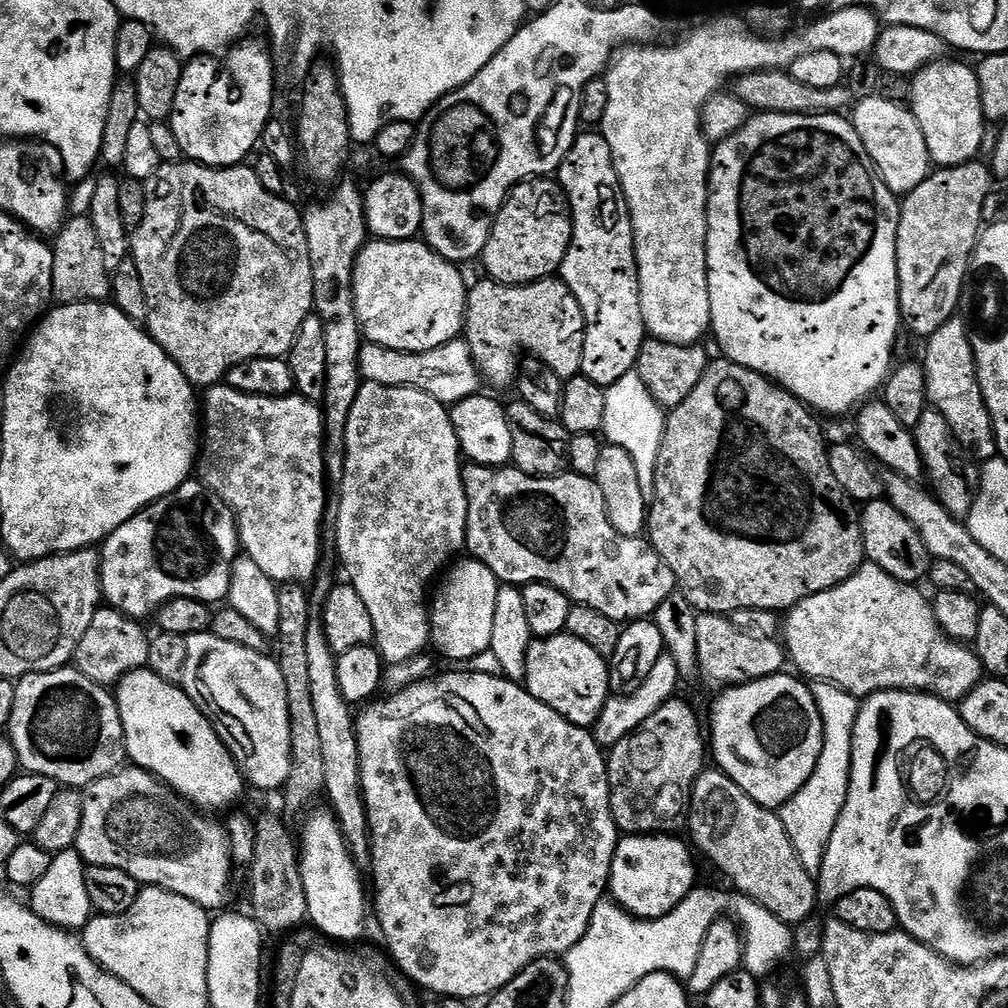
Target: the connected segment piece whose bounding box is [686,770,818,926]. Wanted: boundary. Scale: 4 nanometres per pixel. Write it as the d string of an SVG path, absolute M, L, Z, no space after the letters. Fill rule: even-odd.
M705 770L694 782L686 828L692 831L691 843L732 879L739 895L758 902L789 926L805 923L811 917L808 915L818 905L818 884L813 873L802 866L786 826L773 809L754 802L725 772Z

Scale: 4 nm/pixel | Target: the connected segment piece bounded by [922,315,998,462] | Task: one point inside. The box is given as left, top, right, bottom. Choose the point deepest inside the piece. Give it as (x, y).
(952, 386)

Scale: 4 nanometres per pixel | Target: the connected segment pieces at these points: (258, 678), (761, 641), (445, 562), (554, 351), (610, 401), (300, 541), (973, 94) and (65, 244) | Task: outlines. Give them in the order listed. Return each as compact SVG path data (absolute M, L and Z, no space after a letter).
M210 630L188 637L186 642L186 670L184 693L202 710L202 714L214 726L218 738L230 750L236 765L244 773L249 785L264 792L283 789L288 780L292 755L290 754L290 710L286 706L286 682L282 682L282 670L271 655L255 652L234 642L225 642Z
M701 612L696 617L696 663L699 675L704 675L704 680L708 684L720 684L719 686L749 684L767 676L783 673L784 664L786 665L786 648L779 639L749 638L748 635L742 634L742 630L738 630L738 626L734 626L734 622L727 615Z
M361 383L358 398L354 398L354 410L350 410L350 422L346 422L346 450L344 451L344 476L338 482L340 488L340 513L336 516L336 552L344 563L347 583L358 590L366 610L370 610L370 622L374 622L375 647L380 649L380 657L385 665L401 664L421 655L429 647L432 638L430 619L430 592L428 583L439 577L461 555L468 538L468 503L464 489L464 470L460 443L454 434L449 409L438 398L422 390L402 386L382 386L381 384Z
M489 278L473 283L468 289L468 305L464 311L462 336L470 346L472 357L480 370L481 377L487 383L489 380L496 388L511 389L515 385L518 375L518 364L515 359L513 361L500 360L500 336L506 343L521 348L524 354L550 366L550 370L554 370L554 374L558 374L561 380L566 381L571 376L581 375L585 331L584 315L580 309L578 298L574 298L570 286L566 286L563 279L535 280L532 284L499 284L498 281Z
M635 370L628 372L618 382L605 388L606 418L602 436L608 444L624 448L630 458L634 458L634 467L638 470L638 482L642 486L642 494L649 502L654 498L656 489L656 467L658 466L658 450L664 437L665 409L646 390L646 382L642 382Z
M221 382L212 385L202 396L202 443L198 449L198 476L202 483L228 507L236 517L236 529L240 531L240 546L243 555L262 569L262 574L270 578L277 586L298 584L301 586L315 581L320 568L320 535L324 532L324 507L328 504L328 488L324 471L324 414L319 403L305 400L299 394L290 396L251 396L239 392Z
M945 58L928 64L911 77L911 81L910 107L914 118L918 118L918 126L922 126L922 138L926 138L926 150L933 165L953 168L973 163L984 144L986 127L975 71L956 60Z
M84 214L74 216L65 219L64 227L52 244L52 295L60 304L99 304L113 295L113 273L106 266L106 257L102 254L102 245L98 242L98 234L91 220Z

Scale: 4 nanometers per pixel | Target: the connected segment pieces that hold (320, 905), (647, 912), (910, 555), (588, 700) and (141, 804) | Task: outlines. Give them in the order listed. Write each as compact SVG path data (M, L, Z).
M331 810L323 811L313 811L303 821L304 834L298 838L302 886L306 886L308 920L322 935L332 939L329 941L352 946L364 932L364 915L367 912L369 915L370 908L369 905L368 908L364 905L364 884L360 881L359 870L356 869L359 868L358 862L348 849L336 816Z
M645 834L624 836L616 841L608 892L611 899L637 920L657 920L670 914L697 887L693 849L678 837L676 834Z
M881 498L860 508L860 529L864 555L886 574L902 584L919 585L927 577L933 558L922 542L922 534L904 518L887 498Z
M569 634L536 638L526 654L526 672L522 684L531 696L538 698L538 702L550 706L550 710L563 716L568 723L591 729L610 699L609 667L605 656L582 638Z
M125 766L114 775L89 784L83 798L82 830L78 830L75 849L86 865L122 870L140 886L182 894L182 898L190 898L190 902L209 910L225 907L234 865L228 829L221 821L219 824L211 820L211 815L197 810L145 768L135 766Z

